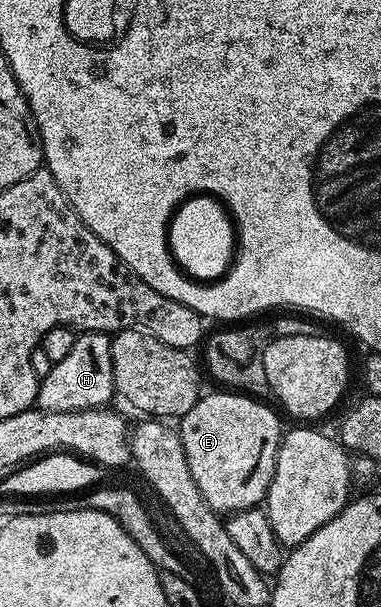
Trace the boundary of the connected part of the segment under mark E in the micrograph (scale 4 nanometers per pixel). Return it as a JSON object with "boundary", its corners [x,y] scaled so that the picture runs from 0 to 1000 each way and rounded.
{"boundary":[[[627,644],[577,646],[588,647],[538,646],[525,659],[509,664],[509,671],[499,671],[499,677],[488,677],[488,684],[470,689],[467,712],[478,736],[488,743],[499,783],[509,783],[520,809],[530,809],[530,822],[541,822],[541,829],[564,845],[606,848],[640,839],[675,837],[701,820],[703,804],[719,789],[740,705],[735,707],[735,694],[724,689],[727,675],[690,667],[669,652]]]}

